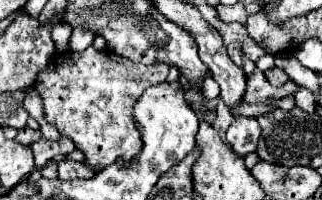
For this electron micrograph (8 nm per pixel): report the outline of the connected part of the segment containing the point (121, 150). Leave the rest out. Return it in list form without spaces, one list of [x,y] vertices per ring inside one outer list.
[[[87,47],[81,53],[53,55],[47,69],[39,73],[35,91],[43,101],[45,121],[71,137],[75,147],[85,153],[85,163],[97,169],[111,165],[115,159],[129,161],[139,153],[141,141],[135,129],[133,107],[147,87],[159,85],[169,73],[169,65],[157,61],[151,65],[129,61],[117,53],[103,53]]]

